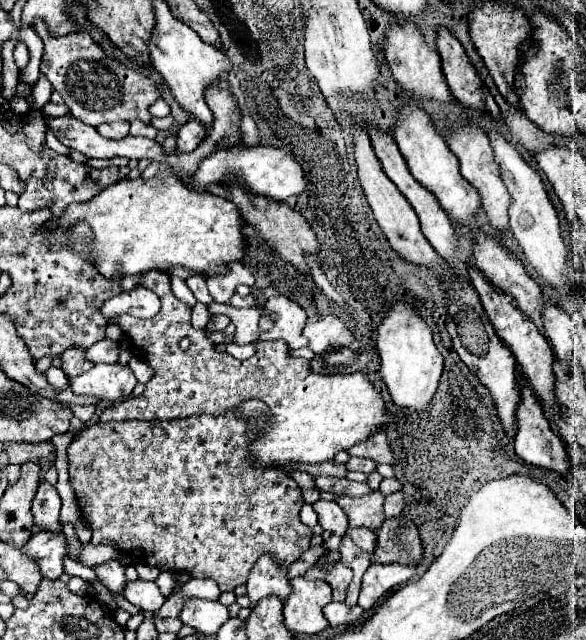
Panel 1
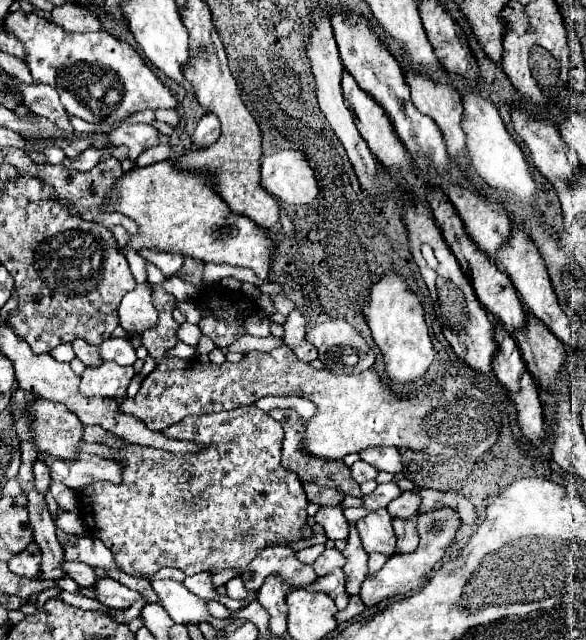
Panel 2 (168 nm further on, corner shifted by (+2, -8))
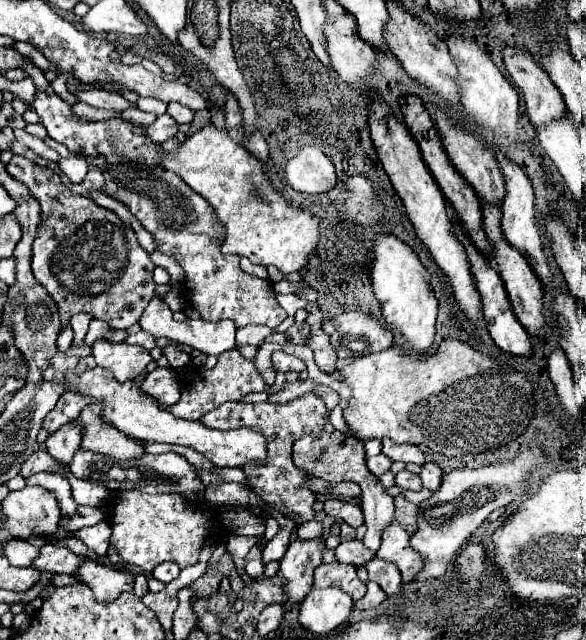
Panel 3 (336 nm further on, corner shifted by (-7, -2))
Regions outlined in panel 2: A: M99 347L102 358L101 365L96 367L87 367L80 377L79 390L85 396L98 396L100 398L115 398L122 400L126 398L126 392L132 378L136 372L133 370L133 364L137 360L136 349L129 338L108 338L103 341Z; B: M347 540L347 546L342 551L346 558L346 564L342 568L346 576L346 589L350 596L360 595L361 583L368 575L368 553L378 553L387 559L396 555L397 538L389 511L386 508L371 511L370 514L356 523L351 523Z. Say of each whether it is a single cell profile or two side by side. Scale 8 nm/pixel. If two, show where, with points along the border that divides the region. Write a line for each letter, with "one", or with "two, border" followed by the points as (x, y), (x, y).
A: two, border (102, 361), (112, 360), (121, 365), (132, 365)
B: two, border (356, 523), (355, 527), (362, 547), (368, 552)

